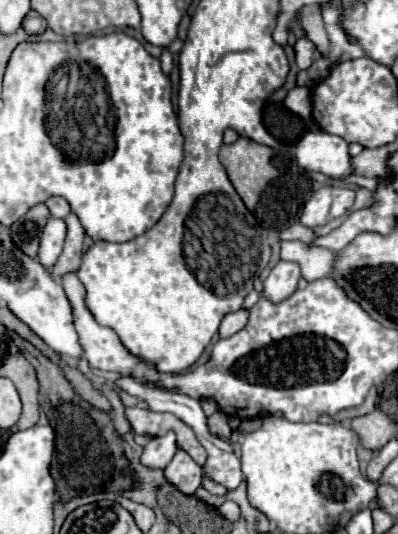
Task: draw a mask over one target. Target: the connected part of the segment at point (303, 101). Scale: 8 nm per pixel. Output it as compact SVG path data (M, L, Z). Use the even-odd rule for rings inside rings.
M303 86L293 88L285 98L285 106L303 118L309 118L311 116L311 90Z

